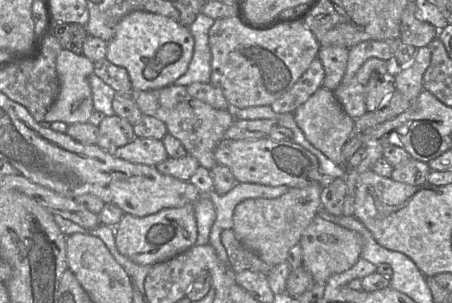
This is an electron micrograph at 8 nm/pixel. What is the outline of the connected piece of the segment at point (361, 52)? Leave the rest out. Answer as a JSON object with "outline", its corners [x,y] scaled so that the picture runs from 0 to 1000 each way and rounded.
{"outline":[[[812,132],[772,162],[772,188],[757,274],[770,274],[803,208],[819,191],[869,205],[885,132]]]}

